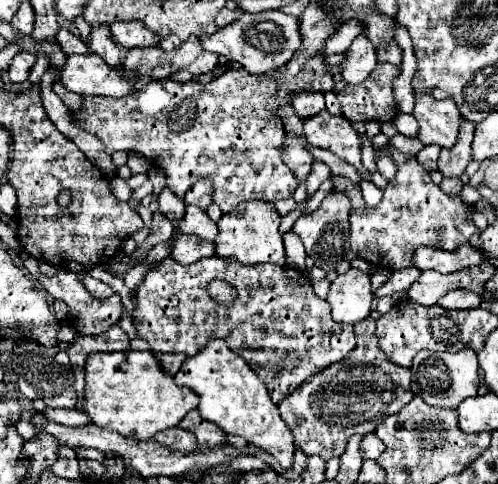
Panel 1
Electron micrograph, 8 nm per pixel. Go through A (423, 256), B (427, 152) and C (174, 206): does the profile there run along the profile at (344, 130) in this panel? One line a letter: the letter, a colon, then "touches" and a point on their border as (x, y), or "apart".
A: apart
B: apart
C: apart

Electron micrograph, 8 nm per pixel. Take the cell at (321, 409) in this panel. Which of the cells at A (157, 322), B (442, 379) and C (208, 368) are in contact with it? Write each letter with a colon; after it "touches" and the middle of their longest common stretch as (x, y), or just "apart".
A: touches (311, 376)
B: touches (410, 382)
C: touches (287, 424)

